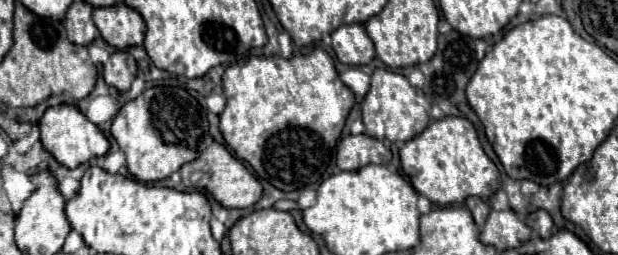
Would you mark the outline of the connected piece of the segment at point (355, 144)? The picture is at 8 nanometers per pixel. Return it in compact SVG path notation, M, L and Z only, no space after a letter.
M347 135L337 147L337 167L341 171L357 171L369 163L387 165L391 161L391 151L385 147L381 153L381 143L367 135Z

